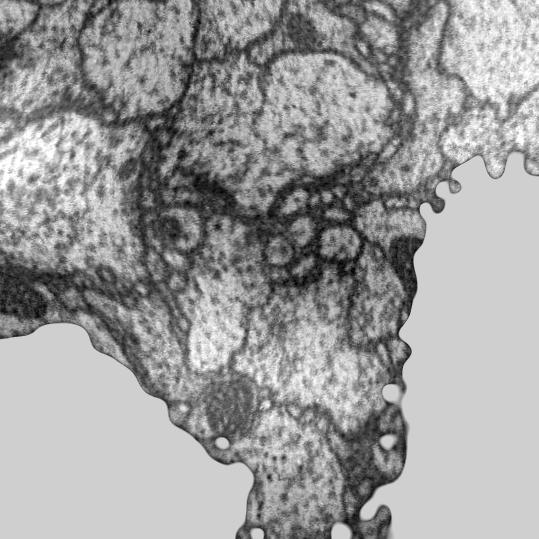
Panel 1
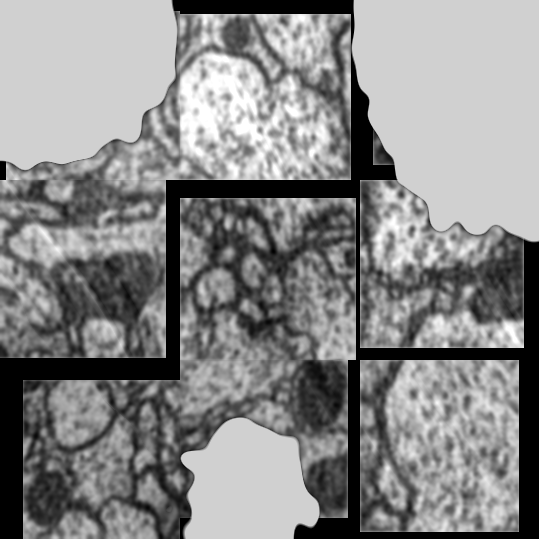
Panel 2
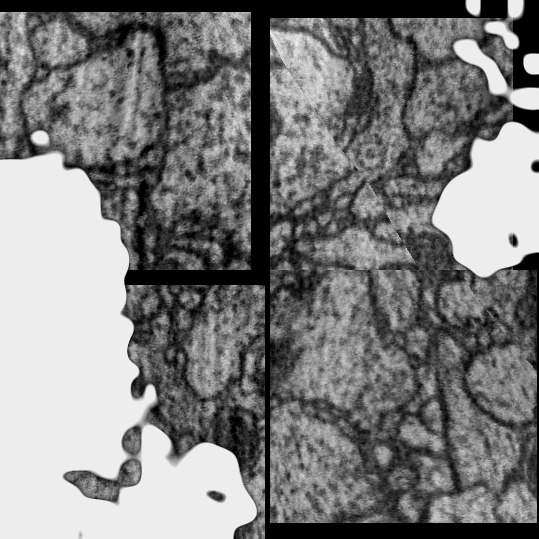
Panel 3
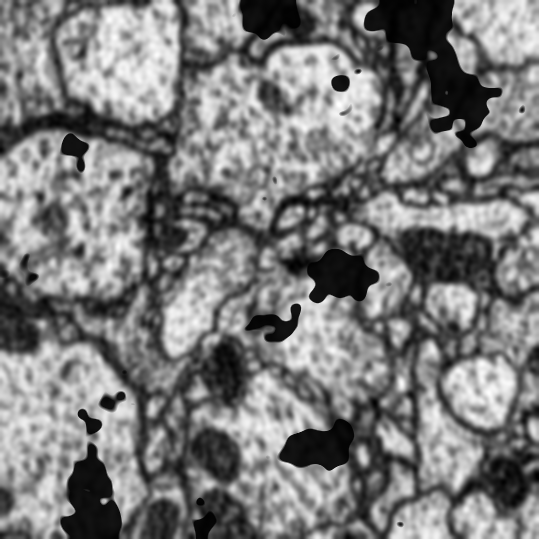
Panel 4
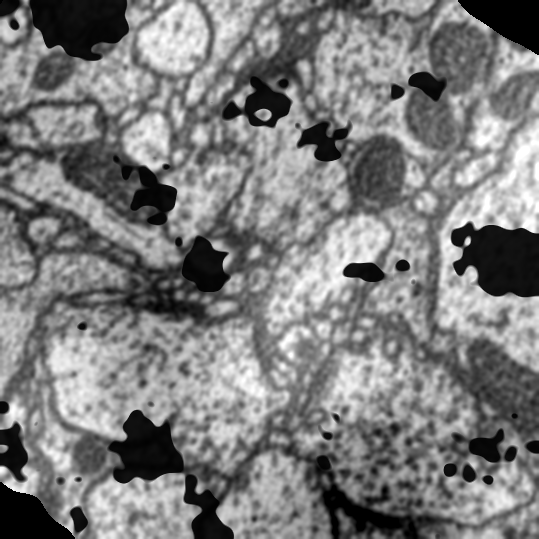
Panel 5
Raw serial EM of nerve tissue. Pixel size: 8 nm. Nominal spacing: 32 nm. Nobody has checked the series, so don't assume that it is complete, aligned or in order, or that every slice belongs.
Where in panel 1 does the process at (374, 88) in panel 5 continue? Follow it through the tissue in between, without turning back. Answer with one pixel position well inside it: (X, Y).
(278, 482)

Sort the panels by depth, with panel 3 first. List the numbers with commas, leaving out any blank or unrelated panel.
3, 4, 2, 1, 5

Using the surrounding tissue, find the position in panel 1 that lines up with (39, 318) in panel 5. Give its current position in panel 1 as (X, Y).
(415, 115)

